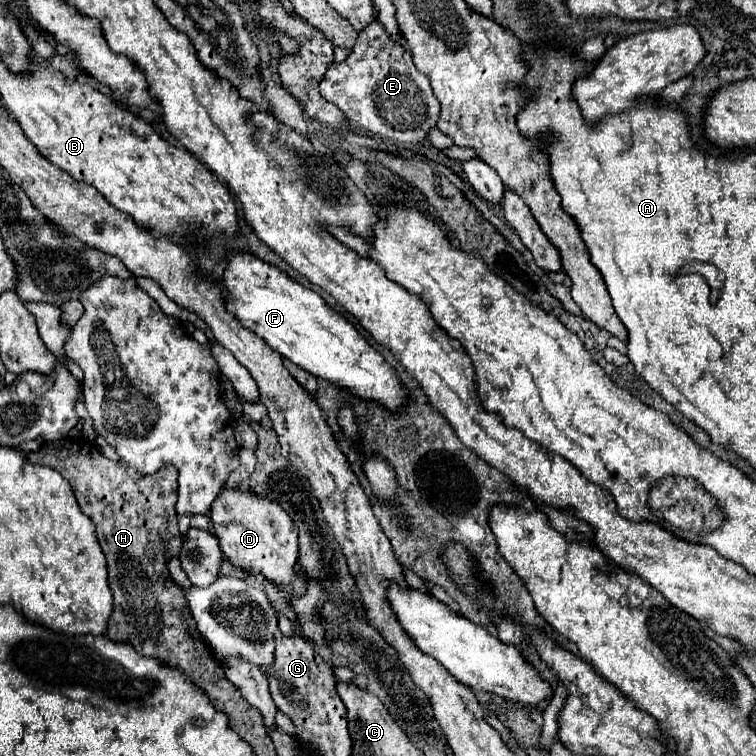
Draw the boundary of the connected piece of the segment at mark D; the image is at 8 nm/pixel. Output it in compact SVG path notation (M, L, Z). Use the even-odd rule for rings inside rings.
M224 488L222 494L216 496L210 508L210 522L214 522L214 534L220 540L220 548L228 562L232 562L236 568L240 568L246 574L262 574L266 580L274 582L284 594L290 596L304 596L308 580L302 576L300 570L296 570L298 564L298 528L294 520L286 514L284 508L280 508L278 502L268 500L266 496L254 494L250 490L240 488Z

